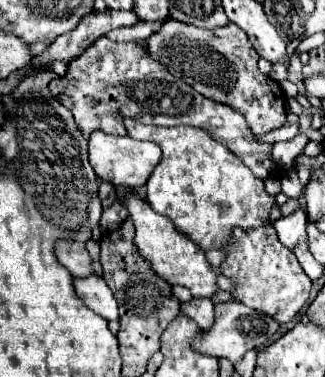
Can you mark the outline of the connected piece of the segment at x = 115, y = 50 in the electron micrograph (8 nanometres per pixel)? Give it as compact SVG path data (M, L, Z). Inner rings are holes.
M101 36L69 64L63 78L51 80L49 92L53 94L53 98L61 100L65 108L71 110L75 124L77 128L81 128L81 134L85 138L89 138L89 134L95 130L107 134L107 122L121 122L123 118L133 118L141 124L155 126L183 124L201 128L209 132L211 138L231 148L243 160L243 164L255 172L257 178L265 180L277 174L277 168L269 156L271 146L255 142L251 128L239 112L195 92L189 84L169 74L163 64L153 60L147 50L135 42L111 42L107 36ZM107 116L111 116L111 120L107 120Z

